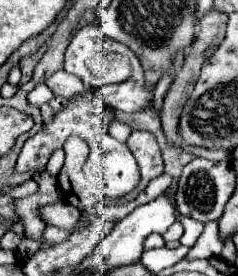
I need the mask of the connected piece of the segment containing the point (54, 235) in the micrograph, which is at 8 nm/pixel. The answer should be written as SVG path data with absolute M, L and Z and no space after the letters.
M48 225L48 227L46 227L46 231L44 231L44 239L46 239L44 247L50 247L50 245L54 245L54 243L64 241L68 235L70 235L70 231L64 231L64 229L50 227L50 225Z

